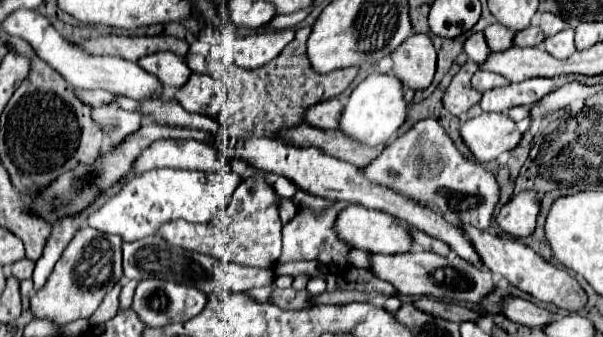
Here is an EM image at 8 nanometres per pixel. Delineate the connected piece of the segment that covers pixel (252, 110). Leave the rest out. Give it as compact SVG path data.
M310 27L298 29L294 41L284 47L284 51L282 51L282 55L278 55L278 59L274 59L266 67L260 67L254 71L238 67L232 73L226 69L224 69L224 73L218 73L218 67L214 67L214 63L208 57L188 53L186 63L194 73L208 73L208 75L220 79L226 87L228 99L216 117L220 127L224 127L236 135L270 137L274 131L302 123L304 121L302 115L304 115L306 107L310 107L312 103L336 97L352 83L358 67L348 67L348 69L326 73L326 75L312 71L312 67L306 59L308 35L310 35Z

